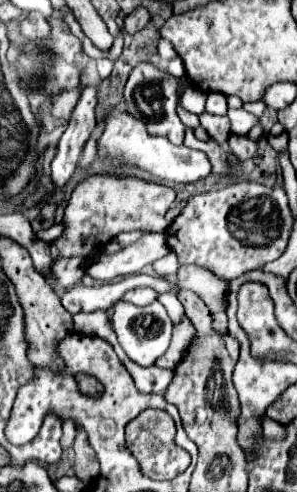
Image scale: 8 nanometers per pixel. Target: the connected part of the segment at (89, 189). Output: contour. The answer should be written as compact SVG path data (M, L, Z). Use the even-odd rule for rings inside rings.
M113 173L89 175L79 181L71 193L69 205L65 209L65 233L51 243L53 259L63 259L69 255L93 257L103 251L103 247L121 231L145 229L153 233L163 233L167 227L165 213L175 201L175 191L167 185L145 181L139 177L117 177Z

